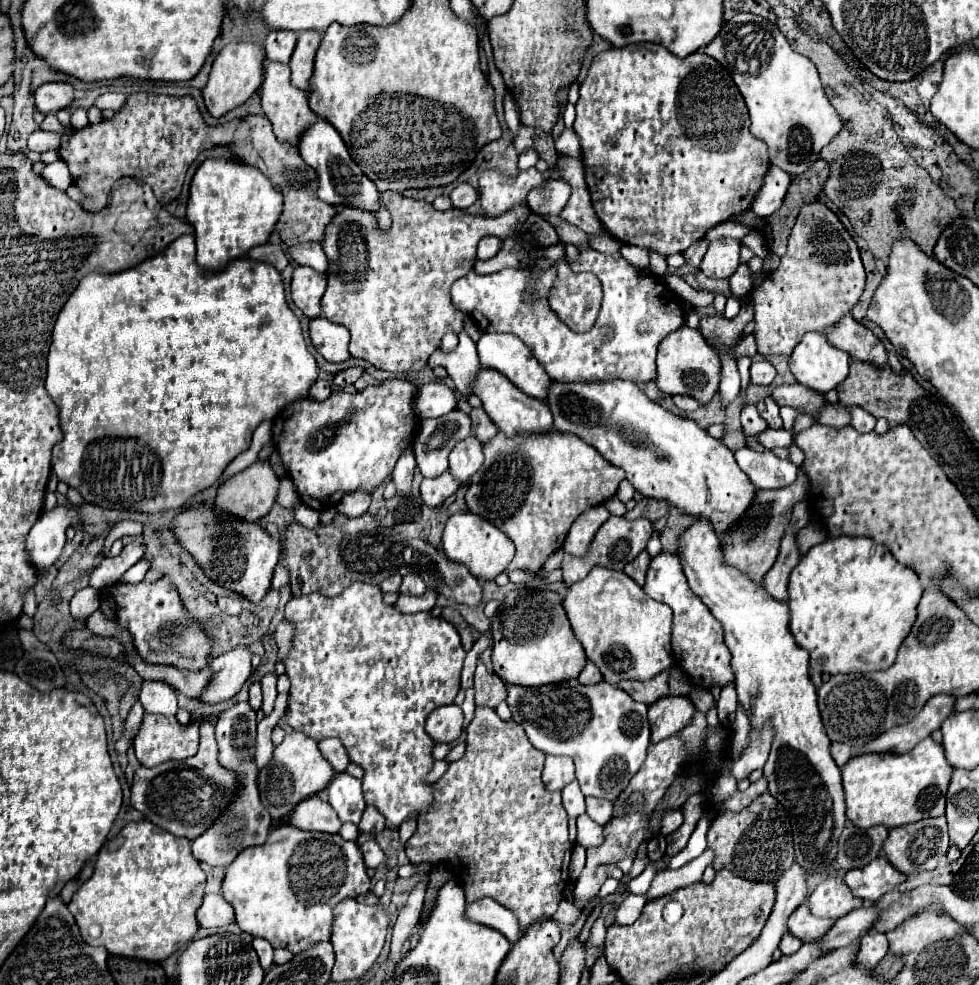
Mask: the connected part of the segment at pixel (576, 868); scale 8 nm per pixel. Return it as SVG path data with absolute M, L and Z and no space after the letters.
M575 845L573 859L571 859L571 867L569 867L569 873L571 873L571 879L573 881L581 875L583 867L585 867L585 849L581 845Z

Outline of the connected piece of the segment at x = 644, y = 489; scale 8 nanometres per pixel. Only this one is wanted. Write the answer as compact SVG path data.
M553 381L547 405L559 431L577 435L593 445L609 463L621 467L635 491L649 499L667 501L685 515L707 519L719 537L743 519L755 499L757 489L739 469L729 447L713 439L695 421L677 417L653 403L631 381Z

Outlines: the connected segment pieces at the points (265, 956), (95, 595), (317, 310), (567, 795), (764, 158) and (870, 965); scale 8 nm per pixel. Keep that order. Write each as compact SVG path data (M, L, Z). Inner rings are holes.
M255 937L253 939L253 947L255 947L257 955L259 955L261 967L263 969L271 967L273 965L273 947L271 947L271 943L267 939L263 939L263 937Z
M91 586L79 590L70 601L70 613L76 621L86 619L99 609L101 593Z
M299 265L293 273L291 281L291 297L293 303L303 311L305 317L315 319L321 315L321 297L327 287L327 277L311 271L309 267Z
M577 781L569 783L563 791L561 791L561 797L563 797L563 807L567 811L569 817L579 817L585 813L585 797L577 785Z
M641 43L641 45L623 47L623 49L613 47L609 51L599 53L591 63L585 81L581 83L581 95L577 101L577 119L575 119L573 129L575 129L579 145L581 145L585 183L587 183L587 189L591 195L591 205L593 205L595 215L607 229L607 233L623 245L635 245L635 247L641 247L647 251L657 251L663 257L669 257L675 253L685 253L689 249L689 245L703 239L709 229L745 213L751 207L759 189L763 187L763 179L771 165L767 145L749 133L749 125L751 125L749 113L747 113L741 91L733 83L733 77L719 61L715 61L713 57L709 57L705 53L697 51L689 57L681 59L681 57L673 55L671 51L667 51L663 45L655 45L655 43L651 43L651 45Z
M865 933L861 939L861 947L857 953L857 965L865 969L875 969L877 963L887 953L887 937L885 933Z

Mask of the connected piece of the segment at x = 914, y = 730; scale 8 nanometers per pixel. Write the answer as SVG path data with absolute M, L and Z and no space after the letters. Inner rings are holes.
M935 695L927 701L927 707L903 727L893 727L887 731L887 735L879 735L879 739L873 739L865 747L857 749L857 753L865 751L877 751L877 753L907 753L911 751L919 741L929 737L933 731L941 727L941 723L955 713L955 697L953 695Z

